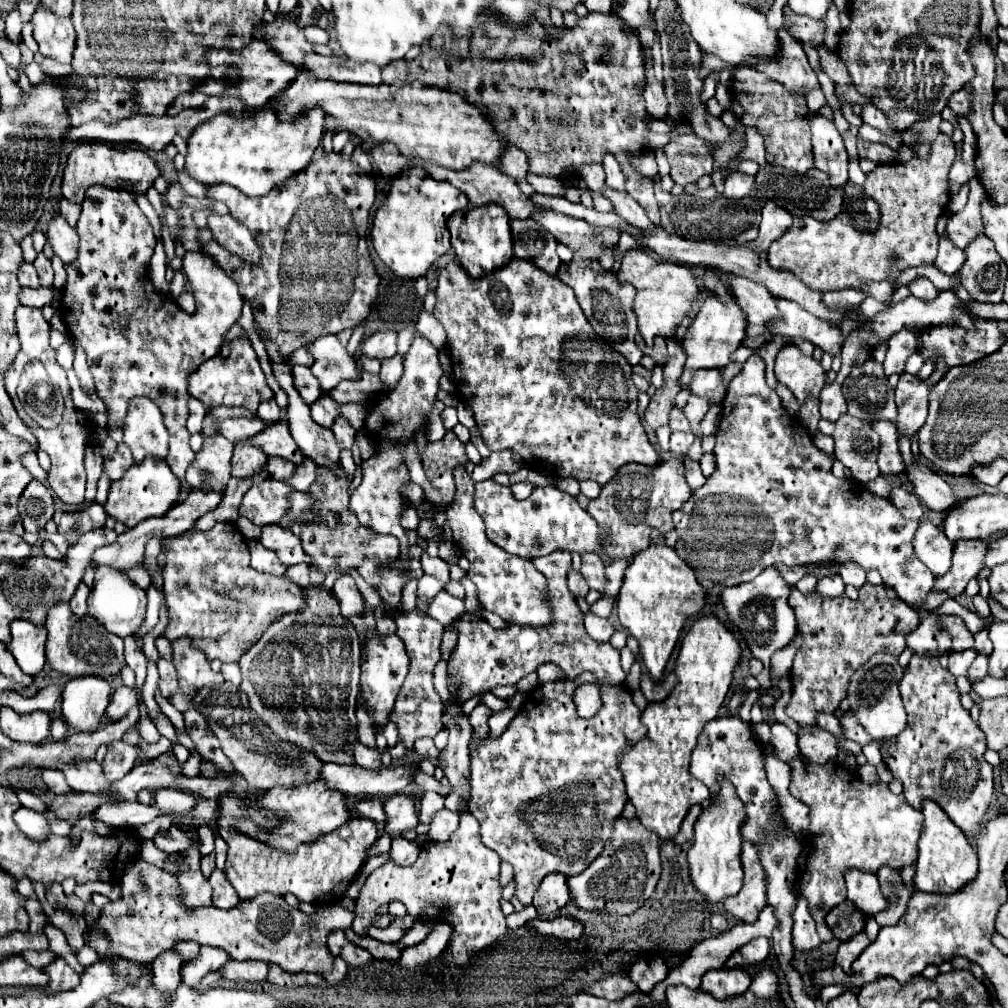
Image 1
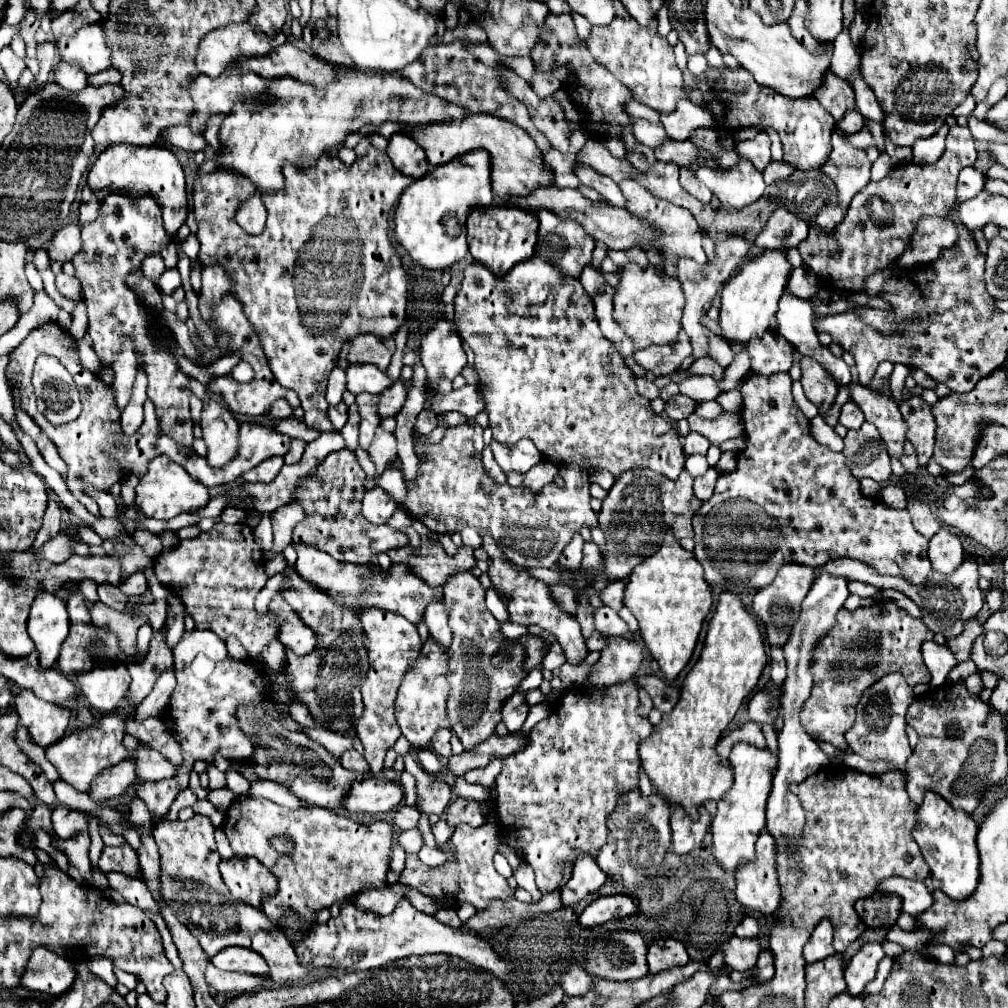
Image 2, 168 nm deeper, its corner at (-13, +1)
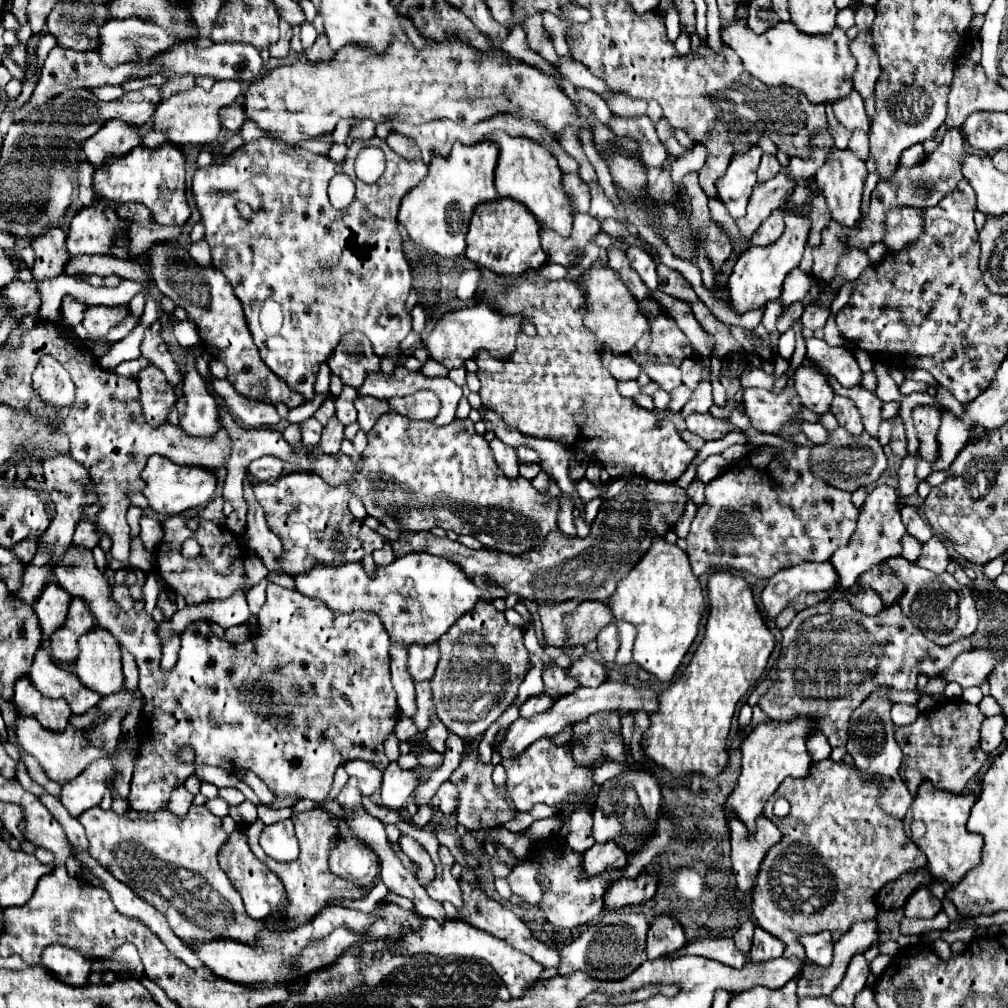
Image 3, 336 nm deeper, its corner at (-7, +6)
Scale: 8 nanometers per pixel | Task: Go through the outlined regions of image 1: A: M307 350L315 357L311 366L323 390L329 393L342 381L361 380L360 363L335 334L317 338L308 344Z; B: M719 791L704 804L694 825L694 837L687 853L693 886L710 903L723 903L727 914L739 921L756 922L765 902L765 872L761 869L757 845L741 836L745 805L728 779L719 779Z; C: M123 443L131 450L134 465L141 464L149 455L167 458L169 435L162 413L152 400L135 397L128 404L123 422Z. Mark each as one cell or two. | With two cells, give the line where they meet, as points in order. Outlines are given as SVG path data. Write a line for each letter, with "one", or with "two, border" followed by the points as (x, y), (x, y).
A: one
B: two, border (742, 838), (740, 854), (743, 872), (742, 884), (734, 895), (726, 896), (722, 901)
C: one

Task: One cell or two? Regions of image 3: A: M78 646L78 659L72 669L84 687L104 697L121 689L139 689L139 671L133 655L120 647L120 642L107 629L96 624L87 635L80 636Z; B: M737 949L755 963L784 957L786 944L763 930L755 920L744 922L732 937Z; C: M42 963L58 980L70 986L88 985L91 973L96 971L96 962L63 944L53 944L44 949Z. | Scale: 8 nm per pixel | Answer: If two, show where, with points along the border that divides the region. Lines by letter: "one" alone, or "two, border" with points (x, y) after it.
A: two, border (121, 647), (121, 668), (123, 688)
B: two, border (755, 924), (751, 947), (747, 956)
C: one

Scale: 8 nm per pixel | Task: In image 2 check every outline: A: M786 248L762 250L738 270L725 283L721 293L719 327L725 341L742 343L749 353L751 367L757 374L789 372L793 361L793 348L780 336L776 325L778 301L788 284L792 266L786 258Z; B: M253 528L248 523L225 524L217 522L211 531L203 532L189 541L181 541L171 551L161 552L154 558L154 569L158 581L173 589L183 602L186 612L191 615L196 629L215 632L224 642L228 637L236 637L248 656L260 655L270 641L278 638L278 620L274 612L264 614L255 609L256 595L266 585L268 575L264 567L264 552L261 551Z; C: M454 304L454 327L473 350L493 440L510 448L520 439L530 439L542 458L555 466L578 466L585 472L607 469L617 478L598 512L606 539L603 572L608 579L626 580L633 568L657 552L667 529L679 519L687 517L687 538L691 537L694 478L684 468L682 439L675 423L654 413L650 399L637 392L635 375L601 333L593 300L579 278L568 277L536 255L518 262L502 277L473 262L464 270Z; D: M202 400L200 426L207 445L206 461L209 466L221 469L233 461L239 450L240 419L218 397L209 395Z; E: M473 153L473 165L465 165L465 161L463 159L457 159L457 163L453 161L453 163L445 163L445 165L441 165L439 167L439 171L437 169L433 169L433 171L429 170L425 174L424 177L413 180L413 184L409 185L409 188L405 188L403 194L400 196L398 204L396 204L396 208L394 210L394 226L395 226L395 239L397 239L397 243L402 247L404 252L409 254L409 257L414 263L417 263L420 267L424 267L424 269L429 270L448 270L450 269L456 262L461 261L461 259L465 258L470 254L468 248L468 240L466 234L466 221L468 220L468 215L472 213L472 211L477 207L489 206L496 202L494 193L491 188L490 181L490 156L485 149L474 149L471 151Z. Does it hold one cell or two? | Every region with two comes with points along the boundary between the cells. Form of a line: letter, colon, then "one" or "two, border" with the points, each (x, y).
A: two, border (774, 316), (764, 333), (760, 336), (752, 337), (745, 346)
B: one
C: two, border (683, 467), (675, 480), (645, 467), (625, 470), (618, 478)
D: one
E: one

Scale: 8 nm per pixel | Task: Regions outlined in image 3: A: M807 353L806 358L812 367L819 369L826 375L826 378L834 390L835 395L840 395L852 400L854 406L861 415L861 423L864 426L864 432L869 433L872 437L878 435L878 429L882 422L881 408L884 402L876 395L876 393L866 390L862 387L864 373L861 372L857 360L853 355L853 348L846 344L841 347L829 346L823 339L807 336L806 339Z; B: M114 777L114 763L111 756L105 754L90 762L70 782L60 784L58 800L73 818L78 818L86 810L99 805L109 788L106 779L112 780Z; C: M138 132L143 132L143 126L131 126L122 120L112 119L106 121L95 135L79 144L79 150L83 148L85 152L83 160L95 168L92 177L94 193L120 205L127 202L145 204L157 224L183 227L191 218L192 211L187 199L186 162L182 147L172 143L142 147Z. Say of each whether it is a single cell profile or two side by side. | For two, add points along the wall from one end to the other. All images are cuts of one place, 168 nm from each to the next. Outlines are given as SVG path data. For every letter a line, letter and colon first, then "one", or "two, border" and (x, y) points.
A: two, border (826, 375), (829, 374), (847, 388), (856, 385), (861, 386)
B: one
C: two, border (139, 146), (133, 147), (124, 155), (110, 156), (95, 169)

